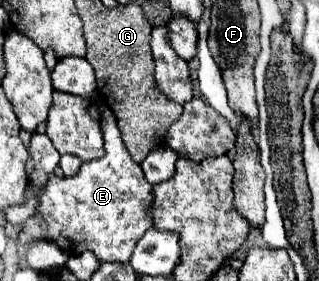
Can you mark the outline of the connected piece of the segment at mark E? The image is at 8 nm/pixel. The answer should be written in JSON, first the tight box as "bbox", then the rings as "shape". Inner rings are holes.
{"bbox":[20,106,152,262],"shape":[[[100,106],[100,112],[102,112],[102,120],[104,120],[106,156],[102,160],[84,162],[78,170],[78,174],[72,178],[52,176],[46,190],[42,194],[38,194],[40,206],[38,206],[36,216],[30,218],[20,230],[20,242],[30,244],[30,242],[46,240],[46,242],[54,242],[70,256],[78,256],[80,252],[92,250],[100,262],[128,262],[136,242],[150,228],[150,218],[148,218],[146,208],[150,206],[150,188],[152,186],[144,178],[142,168],[130,158],[130,152],[126,150],[126,146],[120,138],[114,112],[106,106]]]}

